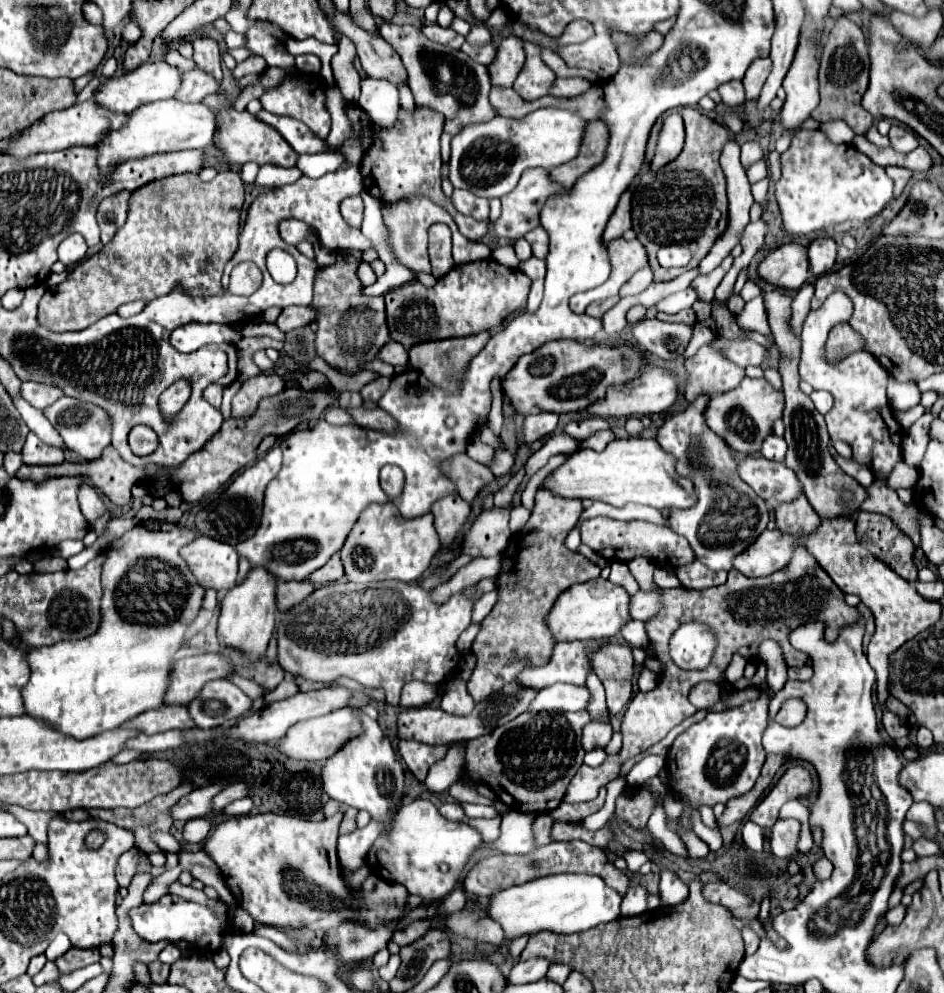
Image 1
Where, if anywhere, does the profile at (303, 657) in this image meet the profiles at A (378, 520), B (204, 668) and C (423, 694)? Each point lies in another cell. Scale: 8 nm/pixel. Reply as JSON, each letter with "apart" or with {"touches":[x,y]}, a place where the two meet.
{"A":{"touches":[380,580]},"B":"apart","C":{"touches":[418,680]}}

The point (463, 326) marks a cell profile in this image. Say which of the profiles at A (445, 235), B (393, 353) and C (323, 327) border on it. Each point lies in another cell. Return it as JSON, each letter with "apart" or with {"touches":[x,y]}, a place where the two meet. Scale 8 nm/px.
{"A":{"touches":[447,272]},"B":{"touches":[400,342]},"C":{"touches":[386,317]}}

